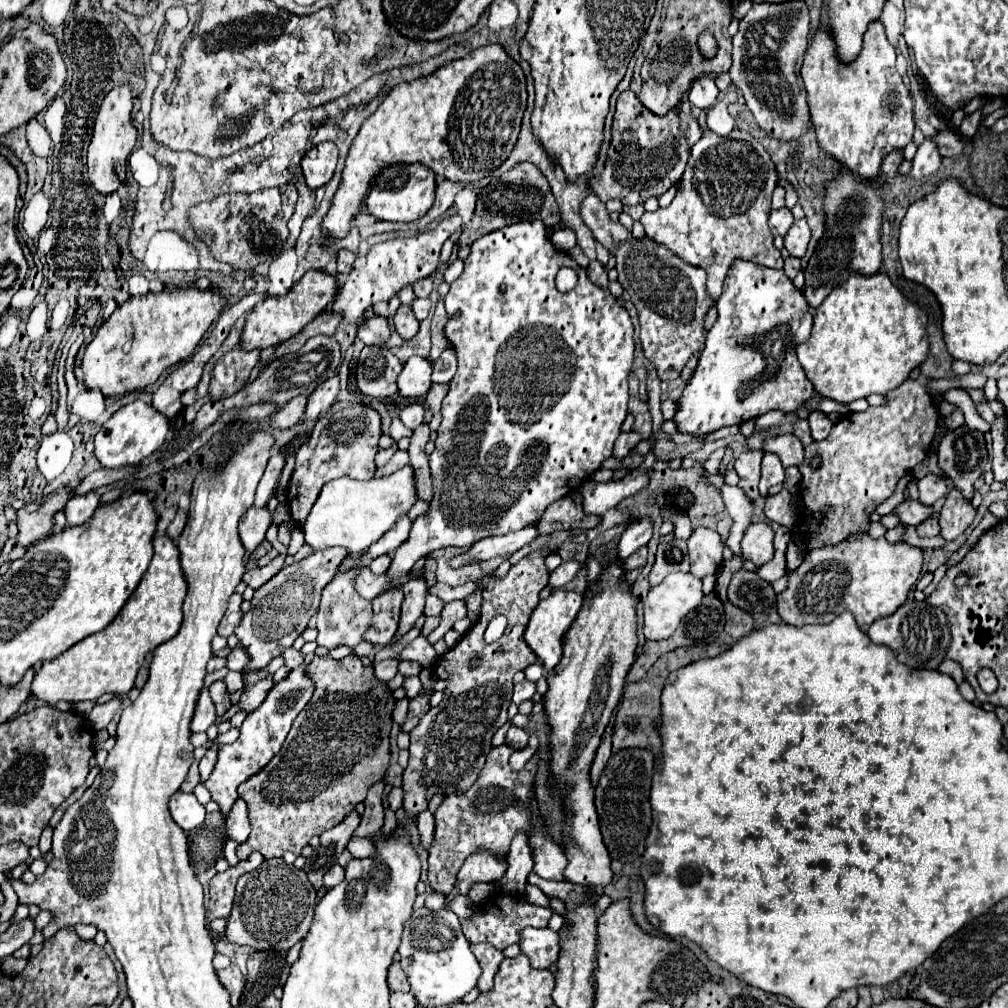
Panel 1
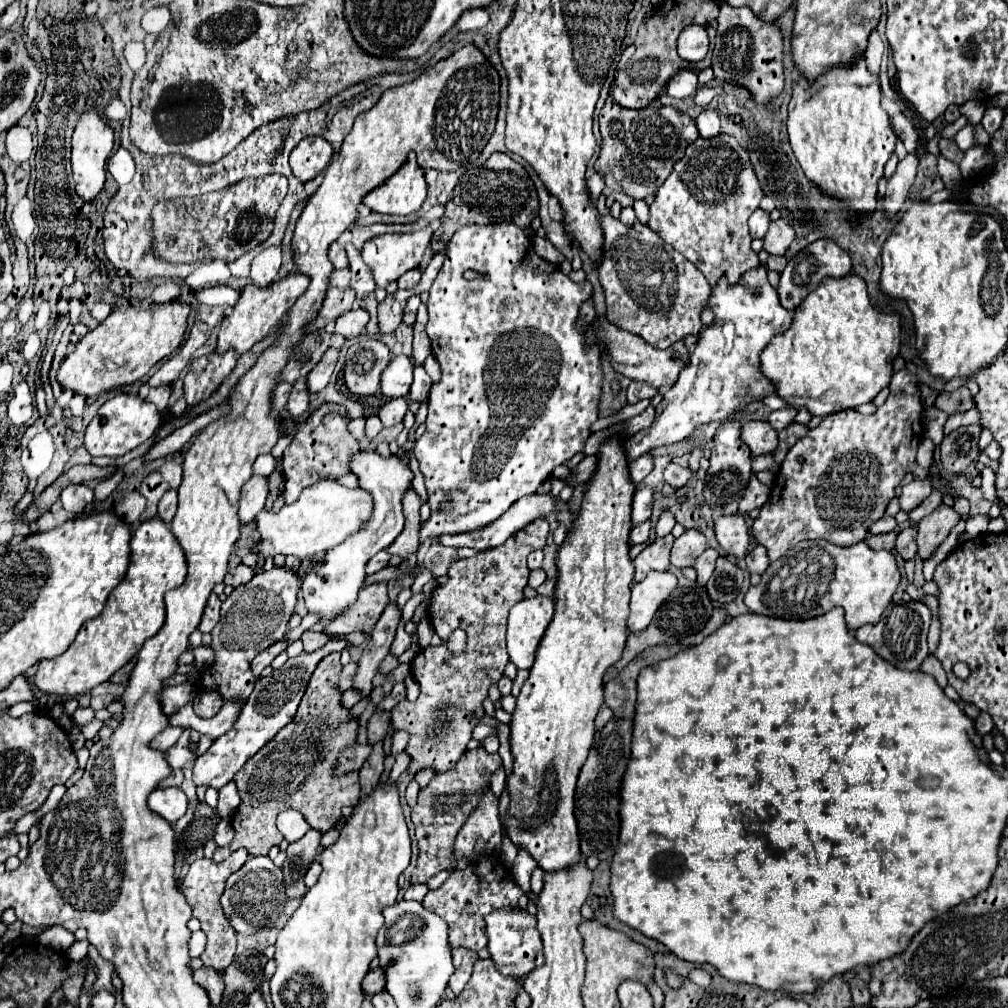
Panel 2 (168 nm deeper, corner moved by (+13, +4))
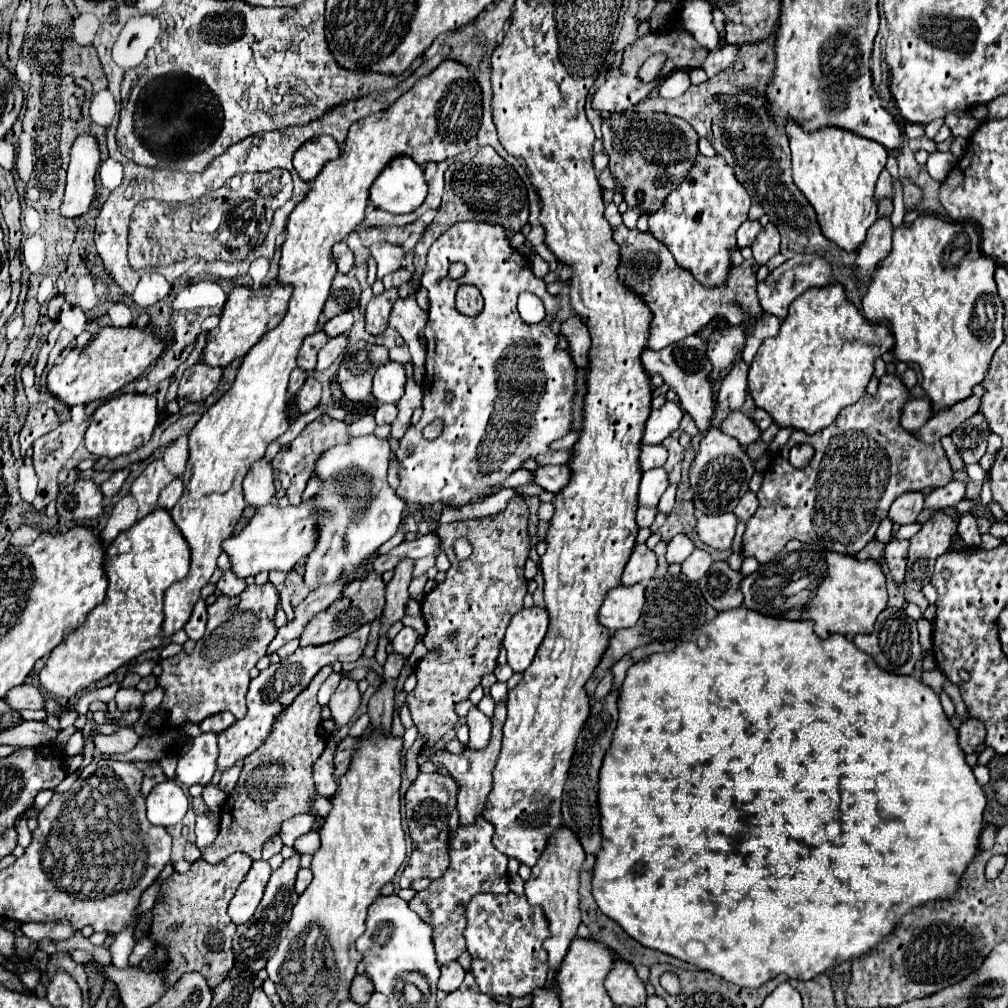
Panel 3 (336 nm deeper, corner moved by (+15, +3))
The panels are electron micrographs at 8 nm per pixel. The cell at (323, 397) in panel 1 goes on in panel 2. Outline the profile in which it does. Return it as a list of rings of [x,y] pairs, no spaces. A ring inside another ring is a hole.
[[[330,346],[328,352],[322,356],[322,360],[316,364],[316,368],[312,368],[312,372],[308,374],[308,388],[310,388],[312,394],[326,388],[326,384],[330,380],[330,374],[332,374],[332,370],[336,366],[338,354],[340,354],[340,348]]]

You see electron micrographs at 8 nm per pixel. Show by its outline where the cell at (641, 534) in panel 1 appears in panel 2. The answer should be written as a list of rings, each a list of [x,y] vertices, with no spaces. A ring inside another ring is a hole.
[[[644,486],[636,492],[634,504],[632,504],[632,524],[640,524],[650,518],[652,506],[654,506],[654,490],[650,486]]]

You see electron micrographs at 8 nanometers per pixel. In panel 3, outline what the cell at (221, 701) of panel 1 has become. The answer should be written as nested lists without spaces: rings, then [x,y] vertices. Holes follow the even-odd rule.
[[[228,711],[224,713],[216,713],[216,717],[206,717],[202,723],[200,723],[200,729],[202,731],[214,731],[214,733],[220,733],[224,729],[228,729],[232,723],[236,721],[236,717]]]

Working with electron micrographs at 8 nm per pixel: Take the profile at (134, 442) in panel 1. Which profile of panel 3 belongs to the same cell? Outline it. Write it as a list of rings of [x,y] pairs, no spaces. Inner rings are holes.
[[[124,393],[114,399],[108,399],[102,403],[86,429],[84,445],[86,449],[96,457],[118,457],[126,455],[144,443],[150,441],[154,427],[158,425],[158,409],[156,409],[156,397],[152,395],[140,395],[140,393]]]

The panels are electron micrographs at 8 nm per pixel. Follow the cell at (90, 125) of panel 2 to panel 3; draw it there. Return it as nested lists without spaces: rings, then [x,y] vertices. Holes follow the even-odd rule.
[[[78,135],[70,151],[68,183],[60,213],[64,217],[80,217],[88,211],[96,193],[96,171],[100,167],[100,149],[94,135]]]

